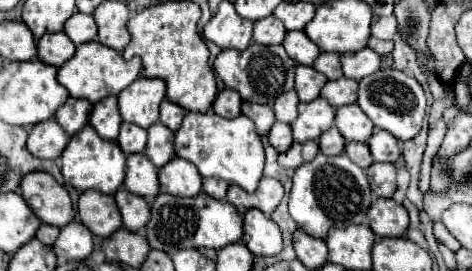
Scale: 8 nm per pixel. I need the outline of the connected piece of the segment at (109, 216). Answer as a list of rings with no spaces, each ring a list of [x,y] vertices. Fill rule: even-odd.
[[[95,190],[83,192],[79,196],[79,206],[77,206],[79,218],[81,222],[95,234],[101,238],[111,236],[115,230],[121,228],[121,218],[119,218],[119,210],[115,206],[115,198],[113,196],[105,196],[99,194]]]

